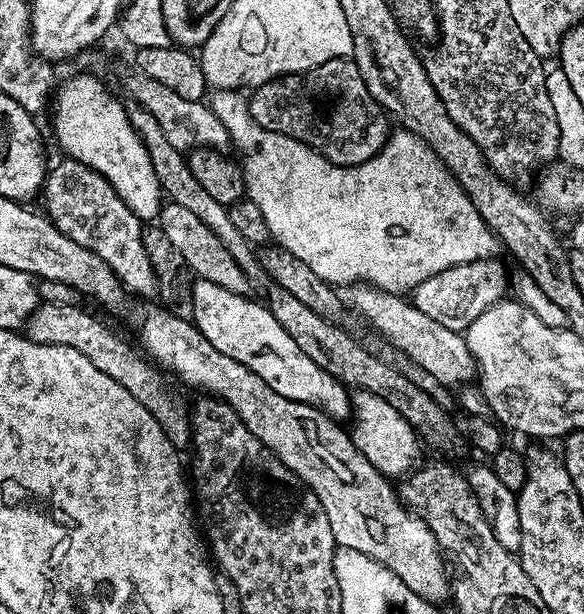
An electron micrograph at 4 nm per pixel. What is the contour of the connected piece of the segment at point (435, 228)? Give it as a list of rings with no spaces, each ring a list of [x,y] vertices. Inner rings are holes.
[[[221,88],[211,96],[210,107],[218,114],[218,122],[226,126],[229,141],[237,144],[244,155],[246,196],[266,214],[272,240],[290,250],[294,258],[302,258],[302,262],[327,284],[355,286],[363,282],[387,292],[408,294],[424,279],[448,267],[497,255],[496,233],[484,223],[467,194],[454,186],[447,166],[432,153],[427,142],[418,139],[413,132],[393,131],[377,156],[353,168],[343,168],[331,164],[309,144],[258,126],[250,114],[247,99],[239,91]]]

